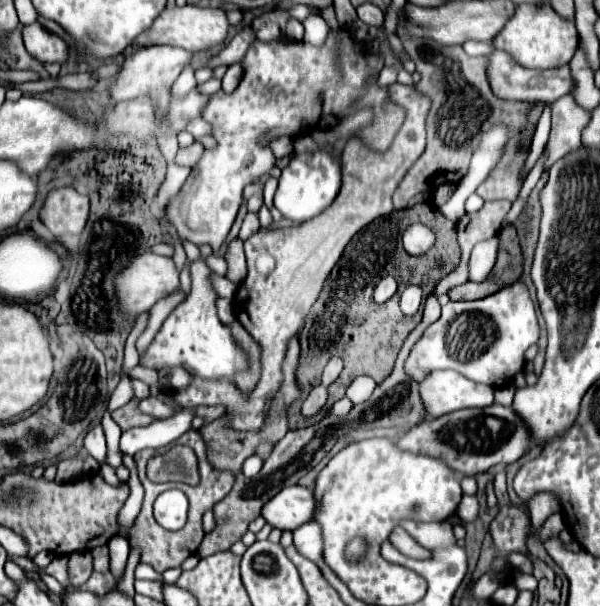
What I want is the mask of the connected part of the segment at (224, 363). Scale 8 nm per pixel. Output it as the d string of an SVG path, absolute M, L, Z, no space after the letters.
M203 258L191 264L191 278L193 278L191 292L185 298L185 302L181 302L167 316L161 330L155 334L149 348L141 356L141 362L139 362L141 366L153 368L153 370L161 370L167 366L183 366L199 378L209 378L209 380L225 378L229 382L235 382L237 374L247 372L249 368L247 352L235 342L231 328L221 324L217 318L217 312L213 310L213 298L217 298L217 294L213 294L213 290L209 290L209 284L205 282L209 272L211 270Z

